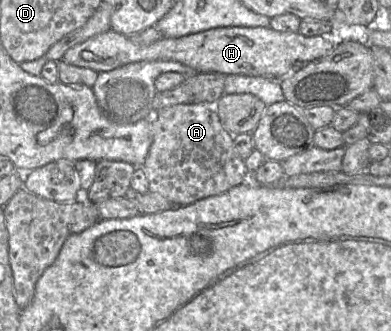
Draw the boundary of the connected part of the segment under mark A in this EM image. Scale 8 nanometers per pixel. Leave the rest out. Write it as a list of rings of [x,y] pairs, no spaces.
[[[176,104],[151,115],[152,143],[142,165],[149,192],[158,193],[175,206],[222,194],[248,181],[245,161],[235,150],[233,138],[222,126],[215,104]]]

